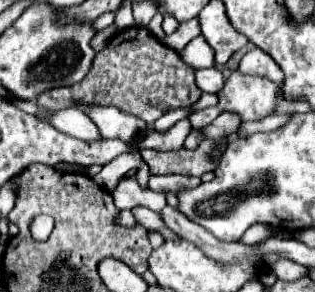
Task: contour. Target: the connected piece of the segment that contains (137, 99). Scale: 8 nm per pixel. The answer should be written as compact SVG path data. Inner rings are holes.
M130 27L118 31L112 41L98 51L90 73L72 87L50 89L36 97L40 105L50 111L66 109L74 101L96 103L96 105L116 105L118 109L132 113L146 123L154 123L164 113L188 107L200 99L202 91L194 83L194 69L180 61L180 55L162 45L146 27Z

